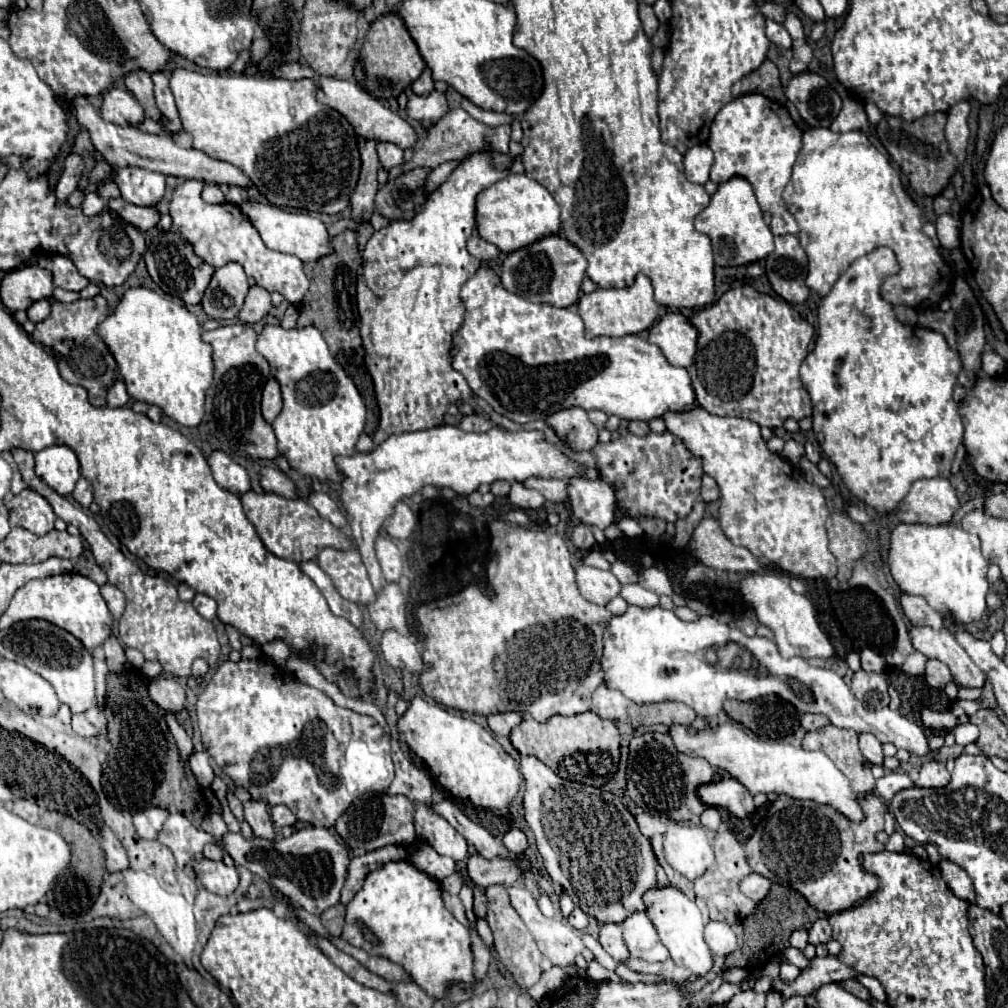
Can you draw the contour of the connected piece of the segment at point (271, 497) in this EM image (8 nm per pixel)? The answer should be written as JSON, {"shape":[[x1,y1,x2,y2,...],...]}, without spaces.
{"shape":[[253,490,241,494,239,498,245,508,247,518,251,520,255,530,259,530,257,534,263,540,263,544,267,546,267,550,279,558,303,562,303,560,313,560,327,546,337,548,337,550,351,548,351,538,343,530,339,530,339,528,331,526,327,520,323,520,307,500,301,500,301,498,289,500,279,494,269,494,269,492,257,494]]}

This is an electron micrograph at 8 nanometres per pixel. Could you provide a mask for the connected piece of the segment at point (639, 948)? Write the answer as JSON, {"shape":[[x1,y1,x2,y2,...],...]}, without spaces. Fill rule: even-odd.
{"shape":[[645,912,631,914,631,918,625,918,621,922,621,928,623,928,623,940,631,956,647,962,663,962,669,958,669,950,659,940]]}

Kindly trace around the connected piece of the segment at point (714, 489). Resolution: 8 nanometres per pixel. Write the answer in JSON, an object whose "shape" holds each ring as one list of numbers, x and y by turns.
{"shape":[[703,474,703,478,701,478,701,500,709,504,709,502,713,502,717,498,719,498,719,486,717,486,717,482,711,476]]}

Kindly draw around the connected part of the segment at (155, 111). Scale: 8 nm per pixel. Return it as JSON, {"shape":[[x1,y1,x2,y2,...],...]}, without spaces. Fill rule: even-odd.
{"shape":[[135,72,135,74,127,74,125,76,125,84,127,90,133,92,133,96,141,102,141,106,145,108,147,116,155,122,163,122,163,114,159,114,159,108,155,106,155,96,153,96,153,82,151,76,147,72]]}

